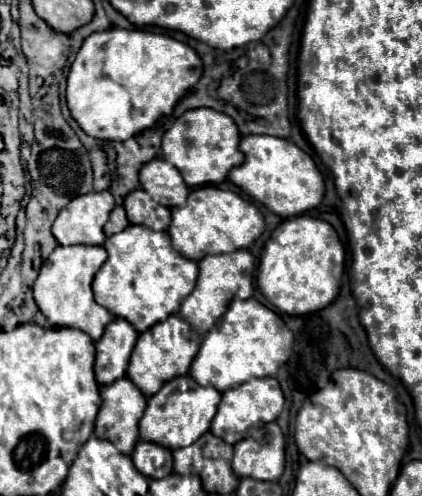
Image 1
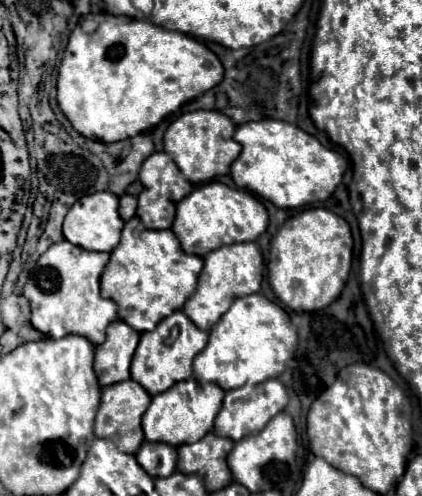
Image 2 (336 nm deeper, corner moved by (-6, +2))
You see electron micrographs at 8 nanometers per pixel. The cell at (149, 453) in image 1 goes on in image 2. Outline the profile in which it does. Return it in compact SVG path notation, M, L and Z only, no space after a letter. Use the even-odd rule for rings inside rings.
M145 441L135 455L139 465L151 477L169 477L177 465L177 447L167 443Z

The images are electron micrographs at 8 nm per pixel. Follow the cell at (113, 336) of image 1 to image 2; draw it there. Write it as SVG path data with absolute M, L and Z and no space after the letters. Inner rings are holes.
M117 319L107 327L107 341L95 347L95 373L103 387L129 377L131 357L137 349L139 333Z

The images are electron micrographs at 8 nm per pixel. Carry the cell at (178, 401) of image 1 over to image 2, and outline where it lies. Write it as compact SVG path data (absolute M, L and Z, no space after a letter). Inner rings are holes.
M187 379L175 383L167 393L153 397L149 409L143 415L143 431L147 441L159 441L167 445L195 443L213 429L213 421L221 409L225 391L215 383L201 383L197 379Z

